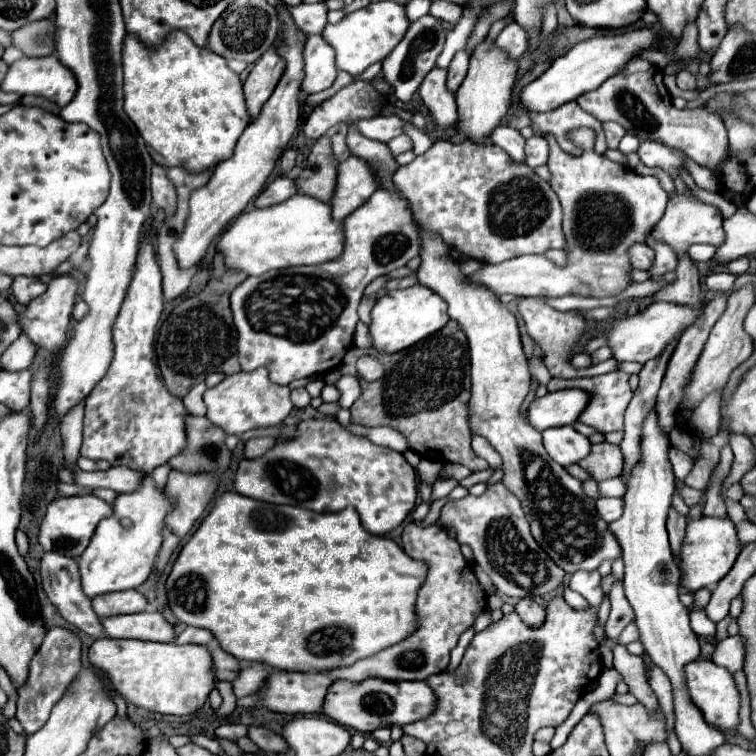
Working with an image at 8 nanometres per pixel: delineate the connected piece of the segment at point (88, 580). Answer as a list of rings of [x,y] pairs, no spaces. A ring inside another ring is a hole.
[[[151,474],[143,476],[139,490],[133,490],[131,494],[117,494],[113,504],[113,516],[99,522],[87,550],[79,558],[81,584],[87,598],[115,590],[131,590],[147,580],[153,570],[159,546],[163,542],[161,538],[165,518],[173,508],[173,498],[167,496],[163,488],[157,488]],[[123,518],[129,518],[131,526],[123,526]]]

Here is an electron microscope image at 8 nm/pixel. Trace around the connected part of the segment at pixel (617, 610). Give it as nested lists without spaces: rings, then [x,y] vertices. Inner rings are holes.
[[[619,582],[613,586],[609,600],[611,600],[611,614],[609,614],[605,632],[609,638],[617,640],[621,630],[633,620],[633,610],[631,610],[631,606],[623,594],[623,584],[619,584]]]

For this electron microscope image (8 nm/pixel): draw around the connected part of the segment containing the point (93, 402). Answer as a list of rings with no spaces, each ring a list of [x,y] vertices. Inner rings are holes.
[[[145,240],[137,256],[133,282],[111,328],[115,350],[111,366],[87,396],[81,456],[107,460],[111,466],[131,466],[141,472],[151,472],[185,448],[187,410],[181,398],[167,392],[157,372],[155,332],[161,312],[161,270],[151,240]]]

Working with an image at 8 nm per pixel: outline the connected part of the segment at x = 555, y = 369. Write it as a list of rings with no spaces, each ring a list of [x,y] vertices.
[[[545,296],[537,298],[519,298],[519,314],[525,322],[527,334],[537,342],[537,346],[543,350],[543,364],[547,366],[551,376],[561,376],[561,378],[583,378],[583,376],[599,376],[617,370],[617,361],[610,358],[601,364],[591,364],[587,368],[575,368],[571,364],[571,352],[575,350],[575,344],[583,336],[583,326],[585,318],[581,312],[559,312],[547,304]]]

